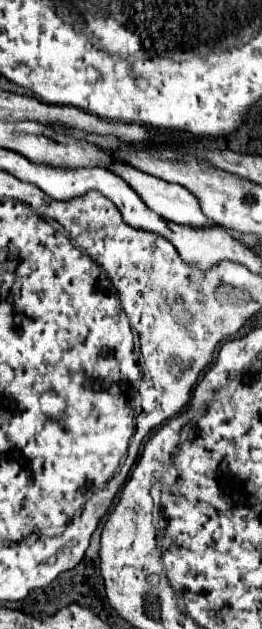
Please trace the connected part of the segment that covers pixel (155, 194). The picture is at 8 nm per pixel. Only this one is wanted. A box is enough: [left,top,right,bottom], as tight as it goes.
[111,163,217,229]

